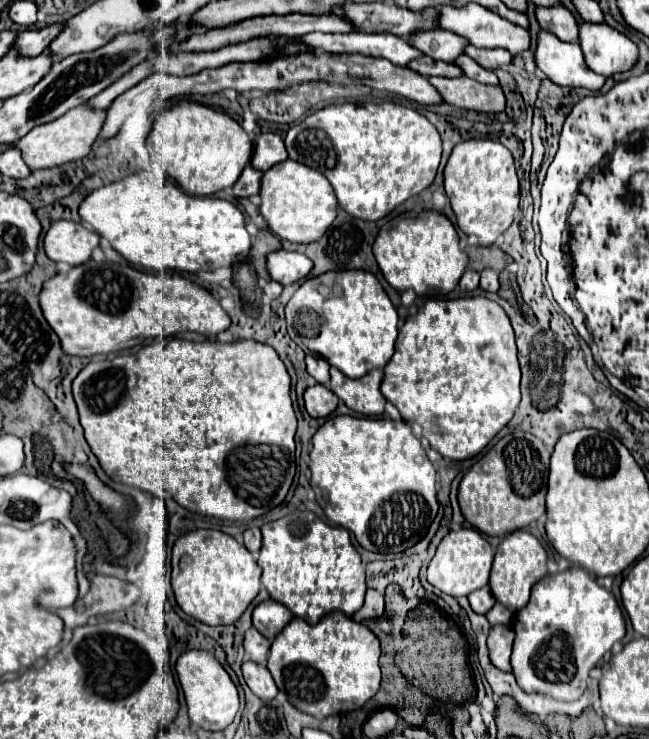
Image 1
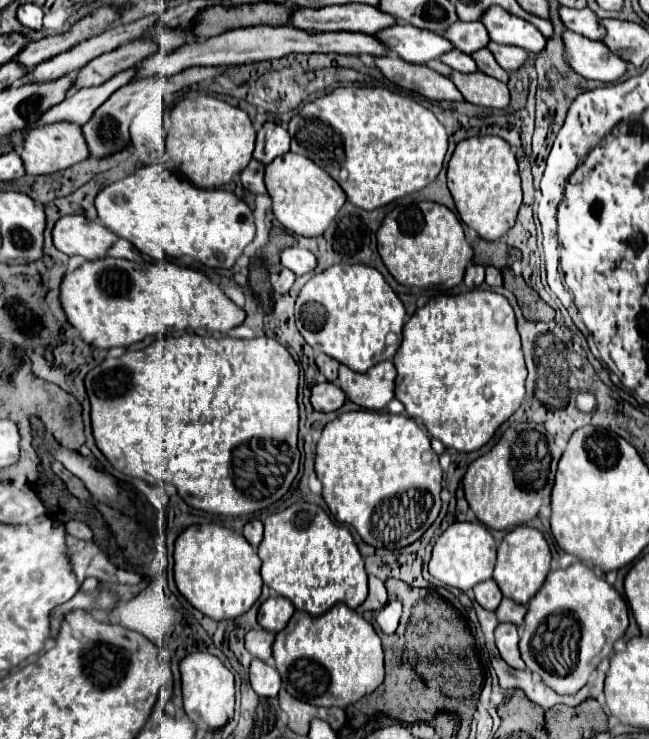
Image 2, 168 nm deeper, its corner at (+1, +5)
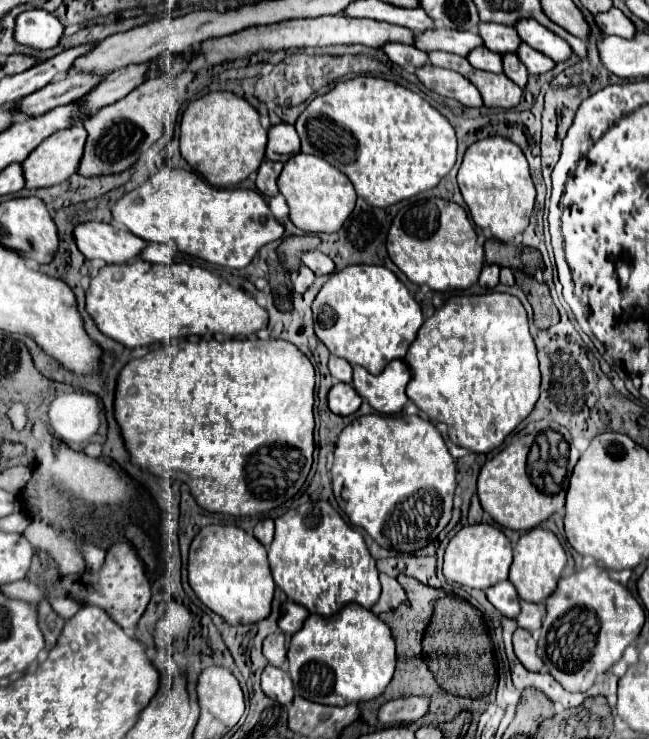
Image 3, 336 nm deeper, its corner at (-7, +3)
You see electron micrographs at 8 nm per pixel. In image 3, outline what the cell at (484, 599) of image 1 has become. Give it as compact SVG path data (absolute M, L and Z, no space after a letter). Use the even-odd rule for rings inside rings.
M509 580L487 588L487 600L507 618L515 618L519 612L519 596Z

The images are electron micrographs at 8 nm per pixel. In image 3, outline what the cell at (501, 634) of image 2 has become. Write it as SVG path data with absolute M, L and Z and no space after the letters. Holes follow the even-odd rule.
M517 628L513 632L513 650L519 662L529 670L541 670L543 662L537 656L537 642L531 638L531 634L523 628Z

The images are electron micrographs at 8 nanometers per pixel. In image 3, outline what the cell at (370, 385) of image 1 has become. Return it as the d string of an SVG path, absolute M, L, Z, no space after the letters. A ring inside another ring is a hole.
M391 360L377 376L361 366L353 366L353 388L381 414L397 414L407 402L405 386L411 372L403 360Z

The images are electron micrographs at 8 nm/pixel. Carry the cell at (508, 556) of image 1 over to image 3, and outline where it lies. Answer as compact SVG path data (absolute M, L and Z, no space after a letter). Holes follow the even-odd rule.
M533 528L525 532L513 548L513 564L509 570L509 582L515 586L521 600L543 602L555 590L565 562L567 562L565 550L561 548L555 534L545 528Z

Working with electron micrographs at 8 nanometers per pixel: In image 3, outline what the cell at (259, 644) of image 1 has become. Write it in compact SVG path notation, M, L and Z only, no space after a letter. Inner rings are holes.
M273 632L263 640L263 656L269 660L273 666L283 666L285 664L285 634L283 632Z

